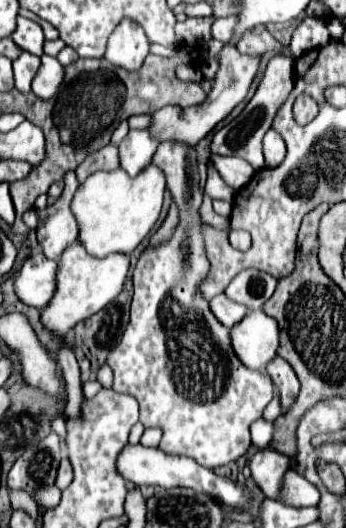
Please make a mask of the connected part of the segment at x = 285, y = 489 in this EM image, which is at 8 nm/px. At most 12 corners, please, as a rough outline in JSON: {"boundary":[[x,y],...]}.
{"boundary":[[295,469],[283,475],[279,501],[313,507],[319,491]]}

